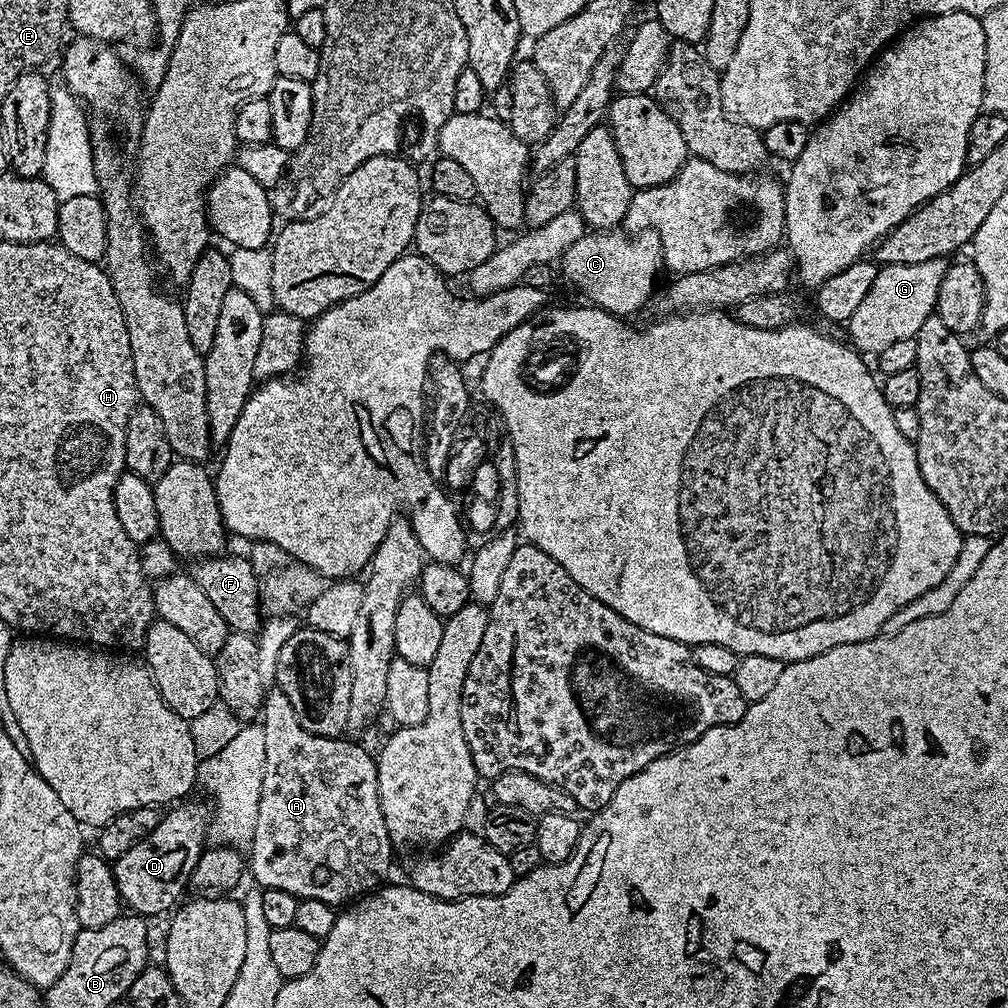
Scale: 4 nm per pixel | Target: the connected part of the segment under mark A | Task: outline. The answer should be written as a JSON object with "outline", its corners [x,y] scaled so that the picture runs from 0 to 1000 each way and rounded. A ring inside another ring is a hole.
{"outline":[[[276,681],[271,682],[271,687],[269,684],[263,689],[260,721],[264,728],[264,764],[260,774],[260,796],[256,798],[256,819],[252,823],[252,831],[248,838],[248,844],[250,844],[250,849],[248,845],[248,869],[258,876],[255,878],[259,882],[284,883],[298,893],[314,893],[330,899],[344,898],[362,887],[374,884],[386,872],[384,869],[385,864],[389,861],[391,838],[385,829],[383,815],[379,812],[379,800],[375,792],[373,755],[370,747],[367,748],[363,743],[348,738],[345,732],[308,728],[308,724],[304,724],[304,720],[300,720],[300,716],[296,716],[296,708],[292,708],[292,700],[288,700],[288,692],[284,692],[284,688]]]}

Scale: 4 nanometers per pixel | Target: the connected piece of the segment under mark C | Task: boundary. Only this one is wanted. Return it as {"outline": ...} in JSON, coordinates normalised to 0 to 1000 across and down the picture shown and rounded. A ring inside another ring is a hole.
{"outline":[[[587,228],[569,244],[560,249],[558,263],[563,278],[572,282],[590,305],[607,313],[623,315],[626,310],[642,303],[652,289],[651,273],[659,266],[659,249],[655,233],[646,228],[635,228],[622,234],[619,228]]]}

